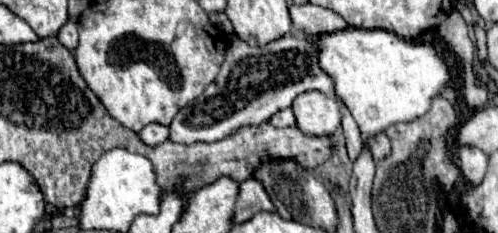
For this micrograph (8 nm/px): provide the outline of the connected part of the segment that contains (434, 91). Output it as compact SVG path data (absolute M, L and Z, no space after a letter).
M345 28L331 34L315 34L311 36L313 46L319 54L321 70L333 78L335 92L339 100L349 108L355 122L361 128L361 136L369 138L371 134L383 132L387 126L395 122L411 122L423 116L429 110L431 98L443 92L443 86L451 82L451 70L445 64L443 56L431 44L415 44L405 42L397 34L385 30L363 30L363 28Z

